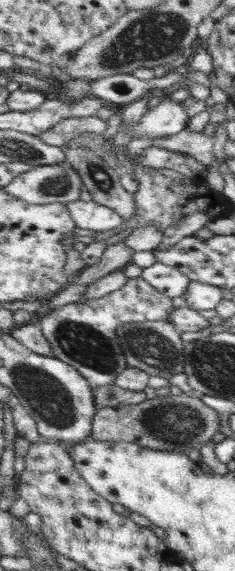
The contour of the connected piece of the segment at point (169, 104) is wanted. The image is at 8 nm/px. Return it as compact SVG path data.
M164 96L158 105L147 110L137 124L127 128L131 140L141 136L165 138L187 128L188 114L181 102Z

